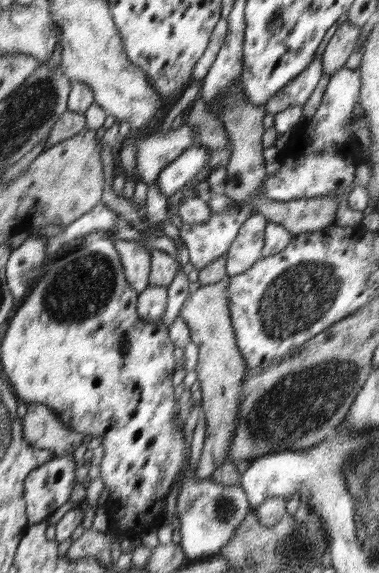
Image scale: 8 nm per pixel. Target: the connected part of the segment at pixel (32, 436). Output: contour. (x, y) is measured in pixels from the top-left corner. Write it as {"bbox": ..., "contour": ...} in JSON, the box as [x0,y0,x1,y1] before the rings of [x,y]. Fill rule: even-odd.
{"bbox":[22,404,86,457],"contour":[[[28,404],[27,414],[22,419],[24,440],[37,449],[37,452],[52,451],[53,457],[73,454],[86,436],[73,432],[59,420],[48,406]]]}

